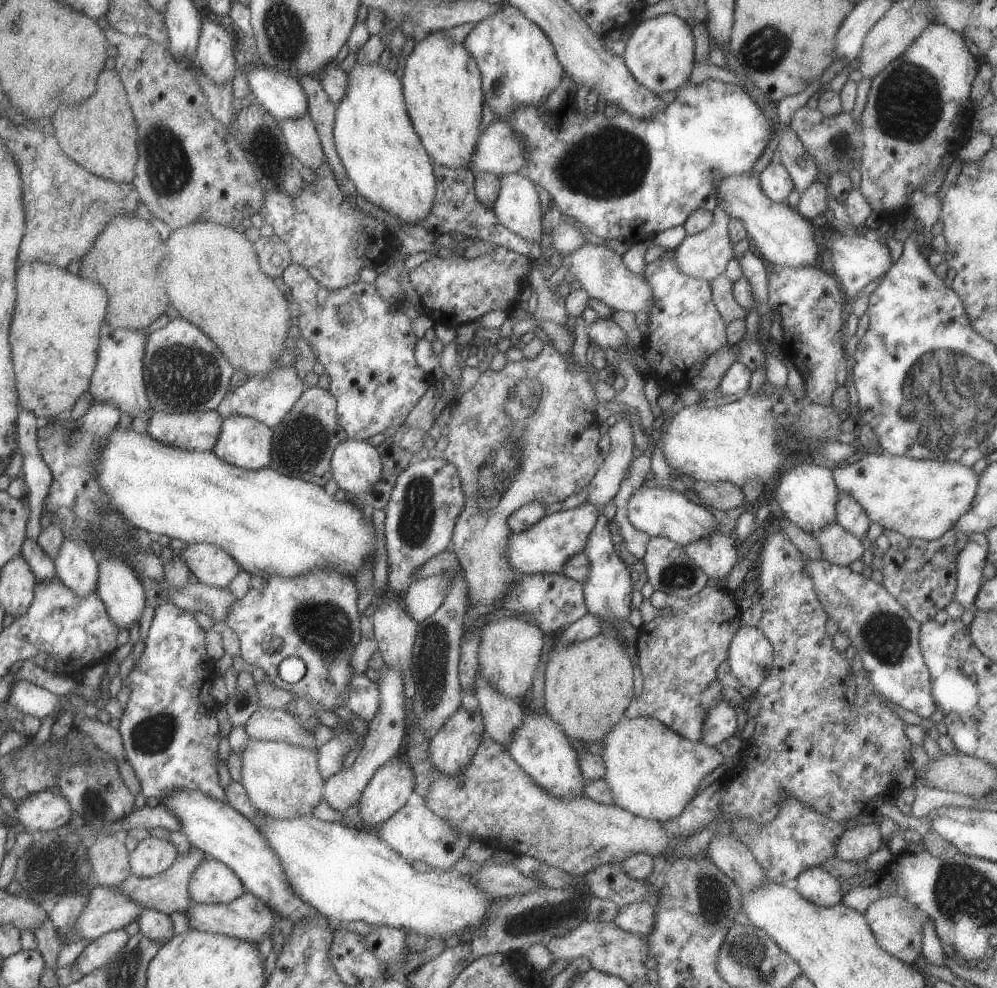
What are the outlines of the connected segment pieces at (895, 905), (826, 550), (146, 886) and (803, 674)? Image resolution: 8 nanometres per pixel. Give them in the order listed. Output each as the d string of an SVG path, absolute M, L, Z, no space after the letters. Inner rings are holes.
M893 895L877 899L869 904L864 916L877 944L897 960L913 966L921 954L921 926L927 918L924 912L908 900Z
M837 521L823 526L813 532L815 542L819 544L821 556L829 564L847 567L854 561L860 560L864 546L853 534L849 534Z
M191 846L187 850L187 854L176 854L173 864L166 868L163 872L156 874L152 877L147 878L137 878L135 875L127 876L119 886L116 886L117 890L121 894L125 894L127 898L131 898L133 902L141 904L143 909L155 909L157 912L163 912L163 914L173 914L173 912L181 912L185 914L189 904L193 904L193 900L189 898L189 892L187 890L187 885L189 880L191 880L191 874L193 870L208 858L195 846Z
M777 528L775 532L765 534L765 537L760 540L761 548L759 548L759 554L757 554L757 564L759 565L759 585L756 589L755 598L761 603L763 608L763 616L759 619L759 632L763 632L763 636L769 640L773 650L773 664L771 670L767 673L767 676L763 678L763 682L759 684L759 688L753 693L749 700L755 700L759 704L759 712L755 716L755 728L751 733L748 741L742 741L741 748L738 752L738 760L736 764L730 766L721 777L711 782L703 790L699 791L689 802L687 806L683 808L683 812L677 816L677 818L671 818L667 822L660 822L661 826L665 828L665 834L667 836L678 836L678 835L696 835L705 830L709 824L717 822L717 816L721 816L721 822L719 826L712 831L712 834L727 834L731 836L733 840L739 842L737 834L733 832L731 828L731 820L733 816L741 816L741 818L749 818L753 820L755 824L767 824L771 822L779 814L779 809L785 800L794 798L807 808L813 808L815 812L824 814L827 818L835 820L835 822L846 822L849 819L853 819L859 814L870 814L875 813L873 808L873 802L876 797L880 799L889 798L893 801L894 797L898 794L899 786L895 782L895 776L901 772L902 769L909 769L911 767L911 742L907 739L904 734L905 723L901 720L892 709L889 709L885 702L887 701L873 686L871 682L867 680L867 674L863 670L853 672L850 668L850 661L845 657L845 652L839 652L832 646L832 636L827 634L825 629L825 622L827 622L827 614L823 610L823 606L819 600L817 600L817 594L813 590L813 582L811 578L805 574L803 570L803 564L807 558L789 542L787 536L781 532L781 528ZM827 670L847 670L846 676L843 676L837 684L829 682L827 678Z

